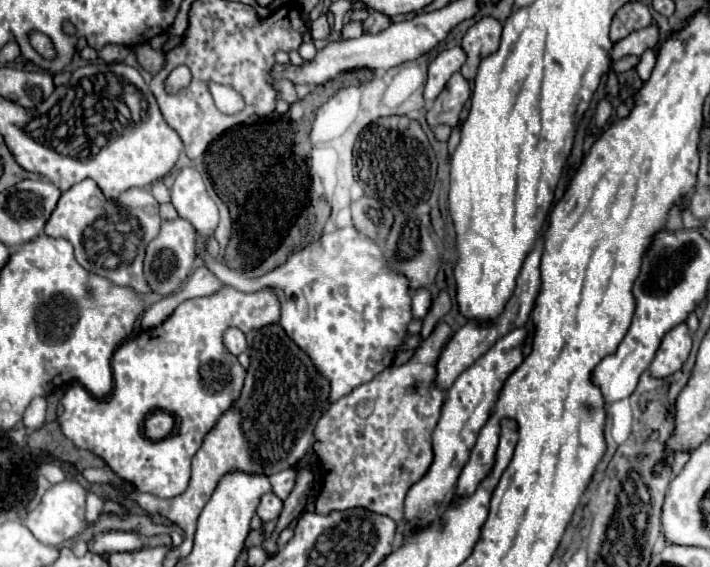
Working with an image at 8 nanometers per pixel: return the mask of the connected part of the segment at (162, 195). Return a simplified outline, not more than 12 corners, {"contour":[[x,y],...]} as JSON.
{"contour":[[162,180],[152,184],[152,196],[160,204],[170,202],[170,190]]}

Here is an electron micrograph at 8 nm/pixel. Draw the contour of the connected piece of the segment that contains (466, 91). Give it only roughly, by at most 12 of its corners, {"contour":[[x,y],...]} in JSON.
{"contour":[[456,72],[426,114],[428,126],[458,126],[470,86]]}

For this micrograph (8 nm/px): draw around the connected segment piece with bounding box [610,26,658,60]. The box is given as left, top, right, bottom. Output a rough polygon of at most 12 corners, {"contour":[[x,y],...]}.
{"contour":[[656,26],[636,30],[616,42],[610,60],[640,56],[658,44]]}

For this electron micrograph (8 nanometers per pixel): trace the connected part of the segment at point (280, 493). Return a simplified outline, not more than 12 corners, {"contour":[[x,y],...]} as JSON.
{"contour":[[296,470],[270,476],[272,492],[286,500],[294,488]]}

